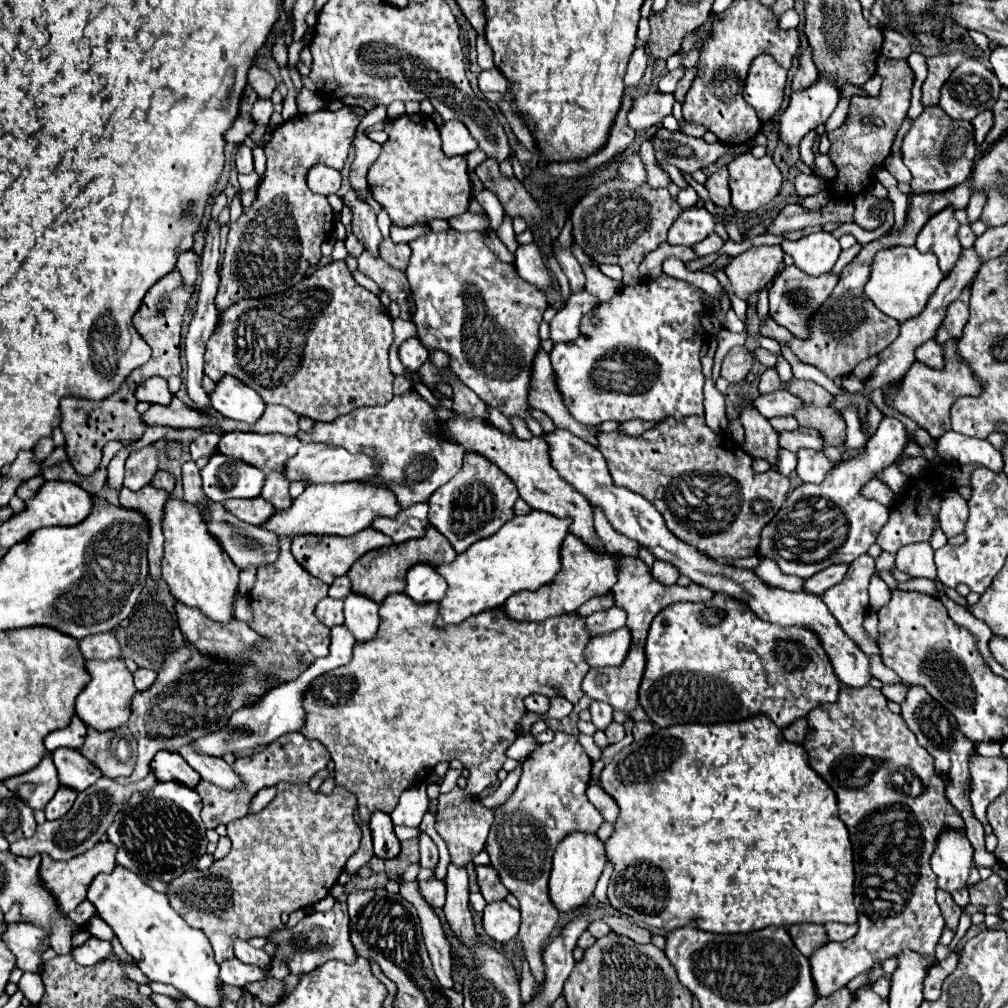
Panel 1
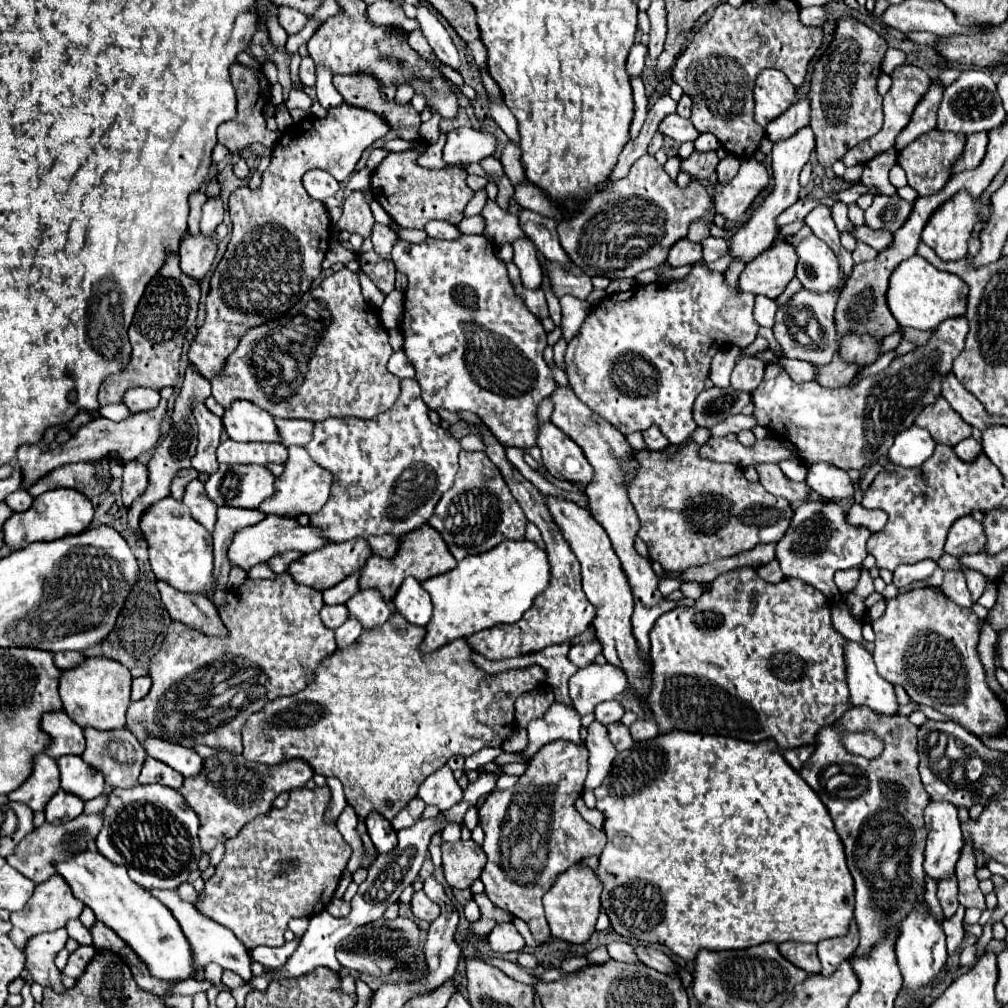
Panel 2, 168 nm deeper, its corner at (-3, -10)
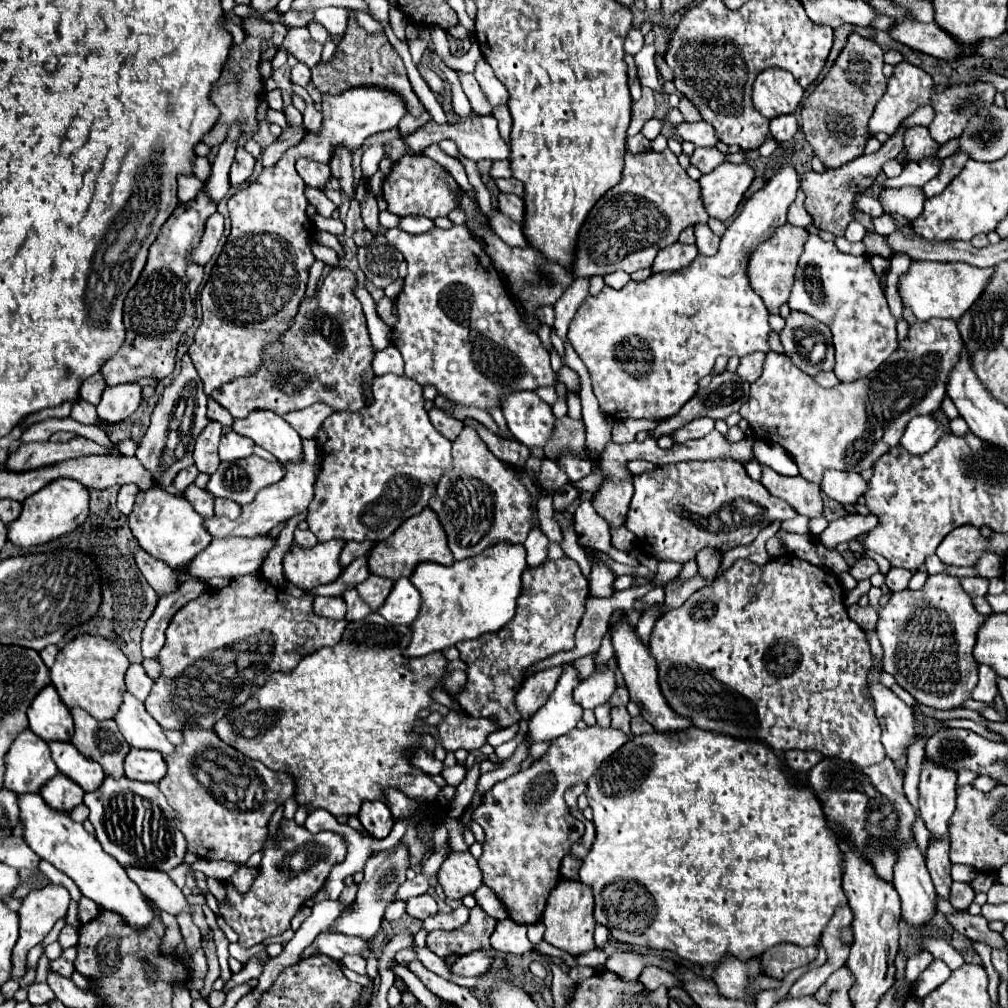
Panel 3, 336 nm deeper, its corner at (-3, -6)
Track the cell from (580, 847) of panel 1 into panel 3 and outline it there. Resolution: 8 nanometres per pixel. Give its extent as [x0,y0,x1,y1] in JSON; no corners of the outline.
[541,879,595,955]

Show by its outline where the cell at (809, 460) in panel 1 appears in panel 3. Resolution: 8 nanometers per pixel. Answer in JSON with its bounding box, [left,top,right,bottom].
[821,469,867,505]

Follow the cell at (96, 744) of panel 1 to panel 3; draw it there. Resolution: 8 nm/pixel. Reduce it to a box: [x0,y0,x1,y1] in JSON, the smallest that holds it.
[71,707,131,779]

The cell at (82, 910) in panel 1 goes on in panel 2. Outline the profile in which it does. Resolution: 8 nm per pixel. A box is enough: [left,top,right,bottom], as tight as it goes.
[25,929,67,993]

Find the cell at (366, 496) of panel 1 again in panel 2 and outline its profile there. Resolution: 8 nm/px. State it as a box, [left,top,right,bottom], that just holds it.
[227,515,327,571]

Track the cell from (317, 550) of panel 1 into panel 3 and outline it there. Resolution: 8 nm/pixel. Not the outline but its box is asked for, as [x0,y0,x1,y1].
[283,539,343,591]

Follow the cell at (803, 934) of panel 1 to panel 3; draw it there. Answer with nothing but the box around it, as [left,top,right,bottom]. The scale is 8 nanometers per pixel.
[761,945,819,979]

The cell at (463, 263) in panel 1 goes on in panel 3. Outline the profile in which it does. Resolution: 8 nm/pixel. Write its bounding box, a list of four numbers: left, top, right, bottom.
[385,225,557,411]

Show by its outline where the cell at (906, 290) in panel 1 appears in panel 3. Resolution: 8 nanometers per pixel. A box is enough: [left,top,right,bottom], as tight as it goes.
[899,261,989,321]

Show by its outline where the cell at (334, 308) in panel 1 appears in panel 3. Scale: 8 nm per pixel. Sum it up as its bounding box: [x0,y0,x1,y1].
[211,267,375,417]

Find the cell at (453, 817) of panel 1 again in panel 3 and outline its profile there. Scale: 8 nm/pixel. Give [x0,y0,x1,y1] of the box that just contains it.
[437,851,481,899]

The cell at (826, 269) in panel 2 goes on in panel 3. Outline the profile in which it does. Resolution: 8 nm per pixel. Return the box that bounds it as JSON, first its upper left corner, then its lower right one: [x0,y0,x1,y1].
[789,235,897,381]

